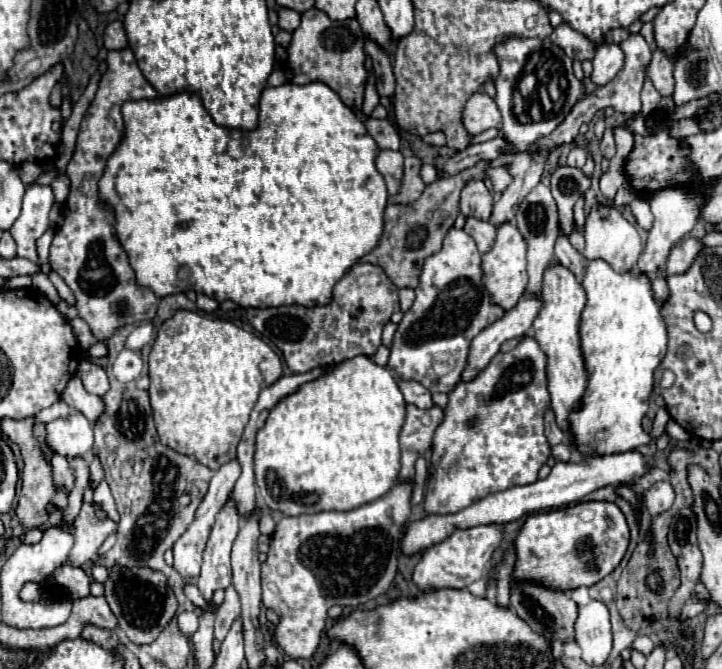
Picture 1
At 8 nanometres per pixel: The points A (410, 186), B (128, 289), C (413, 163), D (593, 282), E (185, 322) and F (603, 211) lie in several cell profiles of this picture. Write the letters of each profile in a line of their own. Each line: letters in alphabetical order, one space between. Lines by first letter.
A C
B
D
E
F

